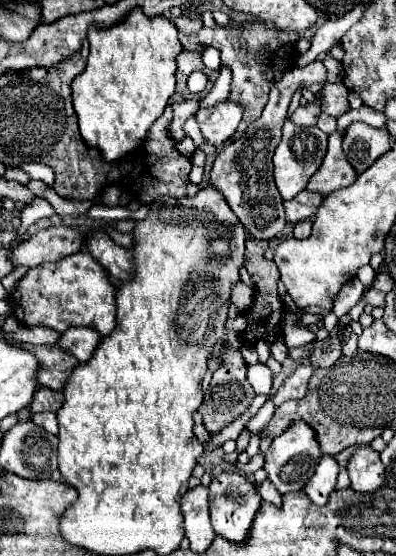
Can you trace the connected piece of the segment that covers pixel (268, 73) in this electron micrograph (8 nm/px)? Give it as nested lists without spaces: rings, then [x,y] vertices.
[[[261,21],[255,23],[243,23],[239,27],[227,25],[227,27],[203,27],[199,33],[193,35],[179,35],[183,49],[185,51],[197,51],[203,53],[205,47],[215,47],[221,51],[221,67],[227,67],[231,71],[231,91],[229,91],[229,101],[241,105],[243,111],[243,119],[239,123],[239,129],[233,135],[233,141],[241,139],[247,125],[257,121],[261,117],[263,105],[267,103],[267,95],[273,87],[275,81],[279,81],[283,77],[283,73],[287,73],[293,63],[295,63],[295,45],[299,41],[299,33],[297,31],[289,31],[289,29],[277,29],[277,27],[269,27]]]

